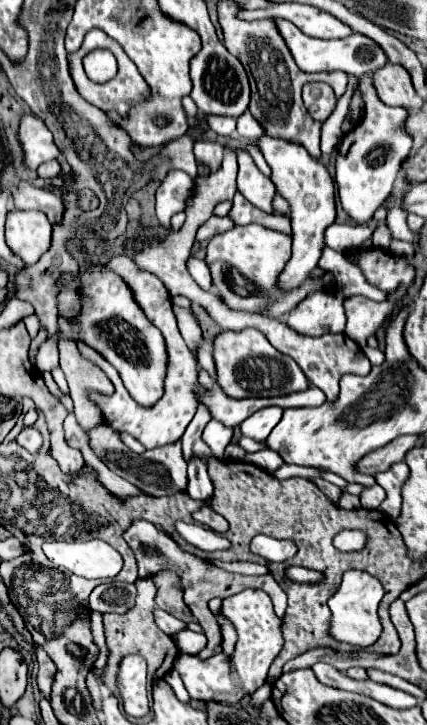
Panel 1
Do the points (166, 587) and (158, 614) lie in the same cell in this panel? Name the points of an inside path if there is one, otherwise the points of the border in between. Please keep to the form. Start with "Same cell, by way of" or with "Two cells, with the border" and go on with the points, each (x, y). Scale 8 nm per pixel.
Two cells, with the border (156, 607), (161, 608), (161, 610), (168, 612), (169, 614), (171, 614), (171, 616), (177, 617), (179, 620), (182, 620), (184, 623), (186, 623)

